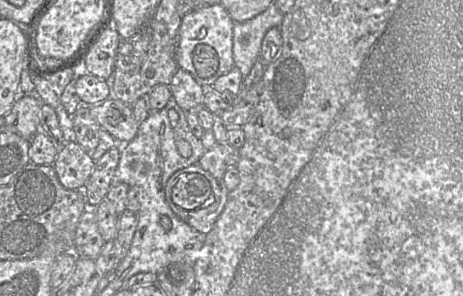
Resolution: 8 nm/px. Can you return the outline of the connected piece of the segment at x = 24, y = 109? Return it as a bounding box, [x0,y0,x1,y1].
[3,95,42,139]

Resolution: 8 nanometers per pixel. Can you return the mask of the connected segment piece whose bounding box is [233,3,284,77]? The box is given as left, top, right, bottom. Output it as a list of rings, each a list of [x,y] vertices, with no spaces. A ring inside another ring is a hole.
[[[272,3],[264,12],[245,22],[234,22],[233,59],[234,67],[246,77],[259,60],[261,43],[266,32],[279,28],[284,14]]]

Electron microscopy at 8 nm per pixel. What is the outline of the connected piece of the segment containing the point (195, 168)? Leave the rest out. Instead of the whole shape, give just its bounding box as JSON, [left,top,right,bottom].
[165,164,228,234]

